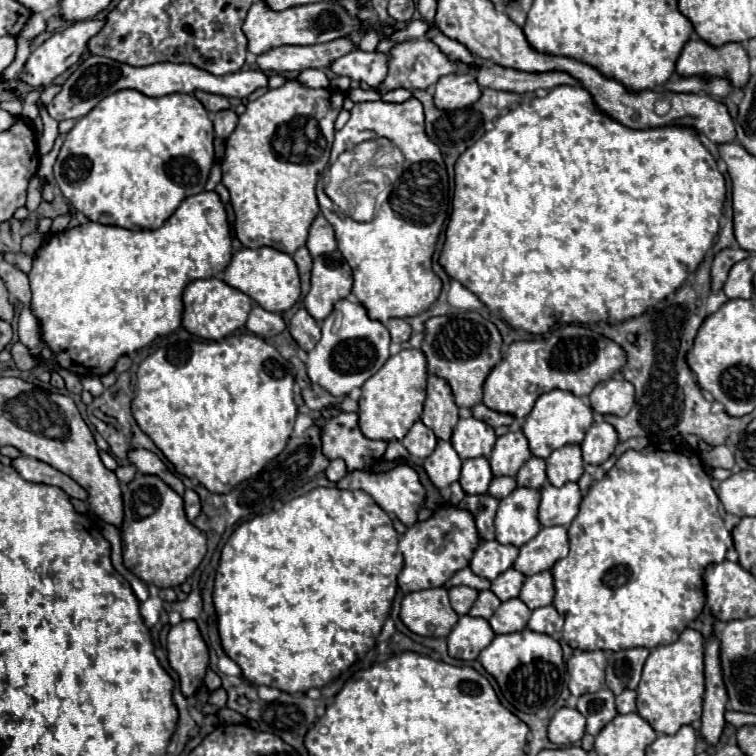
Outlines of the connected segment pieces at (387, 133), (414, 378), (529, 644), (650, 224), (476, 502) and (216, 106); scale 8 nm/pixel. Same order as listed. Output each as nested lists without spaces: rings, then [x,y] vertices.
[[[411,97],[403,103],[387,103],[387,101],[355,103],[355,107],[351,109],[349,121],[345,123],[345,127],[341,131],[335,133],[331,159],[335,161],[335,157],[339,157],[339,153],[349,149],[351,143],[361,143],[361,141],[379,139],[379,137],[387,137],[401,149],[401,153],[405,157],[405,173],[403,173],[403,181],[399,183],[397,189],[393,189],[391,197],[381,205],[375,219],[369,223],[357,223],[357,221],[349,219],[323,193],[323,183],[317,185],[317,201],[321,207],[321,215],[327,217],[327,221],[335,229],[339,251],[343,253],[343,257],[347,259],[347,263],[353,269],[355,297],[367,309],[371,319],[387,323],[387,319],[391,319],[391,317],[421,315],[437,301],[437,297],[441,293],[441,279],[433,271],[431,257],[435,253],[435,243],[439,239],[441,227],[449,215],[449,177],[447,177],[447,169],[445,169],[445,161],[443,161],[439,145],[429,141],[429,137],[425,133],[425,115],[423,115],[423,105],[419,99]]]
[[[401,349],[371,375],[361,387],[359,427],[365,437],[381,441],[401,441],[411,425],[421,417],[427,385],[427,359],[421,349]]]
[[[529,627],[517,633],[495,635],[495,639],[479,653],[479,661],[485,671],[495,677],[503,697],[523,713],[537,713],[543,707],[553,707],[565,683],[565,663],[559,641],[551,635],[535,633]]]
[[[559,85],[545,97],[523,99],[507,115],[495,121],[495,127],[475,141],[455,163],[455,195],[453,213],[445,231],[445,245],[439,263],[445,271],[473,291],[493,313],[501,315],[511,327],[521,327],[529,333],[545,333],[559,319],[563,323],[593,323],[593,321],[625,321],[645,313],[663,297],[671,295],[703,261],[715,235],[719,233],[719,217],[725,201],[725,179],[717,169],[715,157],[699,141],[693,127],[665,125],[655,129],[627,129],[619,121],[599,111],[591,93],[581,85]]]
[[[465,495],[457,507],[459,509],[465,509],[473,515],[475,519],[475,527],[477,527],[477,533],[481,537],[481,541],[491,541],[495,539],[495,531],[493,531],[493,519],[495,519],[495,513],[497,513],[497,505],[499,501],[491,495]]]
[[[197,91],[199,95],[199,101],[203,103],[203,107],[207,111],[223,111],[223,109],[229,109],[229,99],[225,97],[219,97],[219,95],[211,95],[211,93],[203,93],[203,91]]]

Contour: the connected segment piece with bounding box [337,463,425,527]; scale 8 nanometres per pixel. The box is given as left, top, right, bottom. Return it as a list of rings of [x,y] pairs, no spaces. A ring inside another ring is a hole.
[[[397,463],[393,469],[385,471],[385,473],[371,473],[371,471],[351,471],[347,473],[347,477],[343,477],[337,483],[339,489],[361,489],[365,493],[369,493],[373,497],[373,501],[385,509],[387,513],[395,515],[405,527],[415,525],[417,521],[417,513],[423,507],[425,501],[425,487],[419,481],[417,471],[409,465],[409,463]]]

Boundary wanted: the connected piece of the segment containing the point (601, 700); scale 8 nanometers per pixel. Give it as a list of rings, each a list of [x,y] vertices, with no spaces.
[[[603,687],[597,693],[589,693],[589,695],[579,697],[577,709],[587,719],[587,733],[597,735],[617,715],[615,695],[611,693],[611,689]]]

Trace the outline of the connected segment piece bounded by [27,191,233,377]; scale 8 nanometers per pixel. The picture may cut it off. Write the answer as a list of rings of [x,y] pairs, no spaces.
[[[203,191],[197,195],[191,195],[187,199],[181,201],[181,205],[175,209],[175,213],[159,227],[159,229],[151,229],[151,231],[131,231],[131,229],[121,229],[115,225],[101,225],[95,221],[87,221],[83,225],[77,225],[73,229],[65,229],[59,233],[49,235],[43,245],[37,249],[35,257],[33,257],[33,267],[29,271],[29,285],[31,285],[31,313],[37,317],[39,321],[39,329],[41,329],[41,339],[43,343],[51,349],[55,361],[59,367],[77,373],[81,377],[89,377],[89,375],[105,375],[115,367],[115,361],[121,355],[129,355],[145,345],[149,345],[155,337],[167,335],[171,331],[175,331],[181,325],[181,315],[183,315],[183,301],[181,301],[181,293],[185,289],[185,285],[189,281],[195,279],[209,279],[209,277],[221,277],[225,267],[231,261],[231,237],[229,237],[229,223],[227,223],[227,213],[223,207],[223,201],[219,199],[219,195],[215,191]]]

